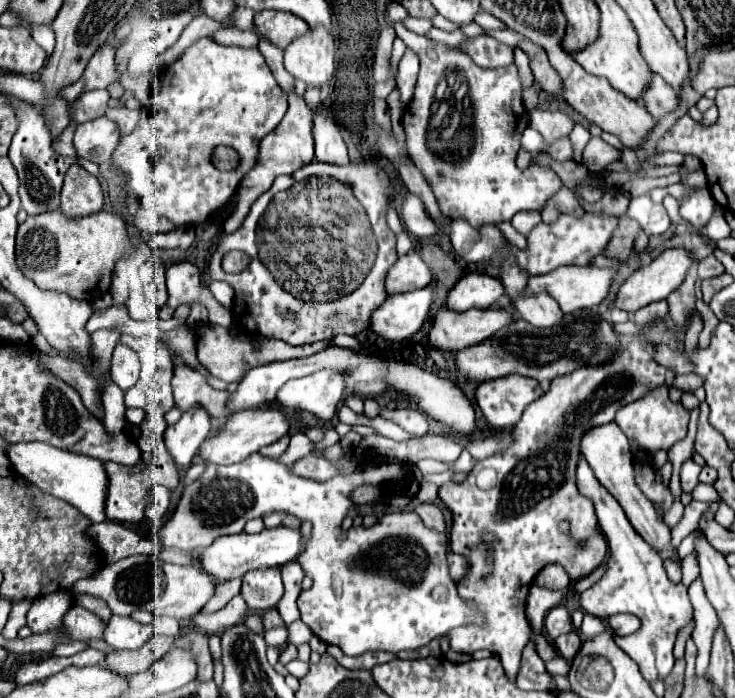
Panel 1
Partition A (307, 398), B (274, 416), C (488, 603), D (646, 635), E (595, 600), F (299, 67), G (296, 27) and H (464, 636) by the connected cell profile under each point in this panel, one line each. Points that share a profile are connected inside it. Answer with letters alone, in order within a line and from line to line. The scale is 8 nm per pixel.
A
B
C H
D E
F
G

